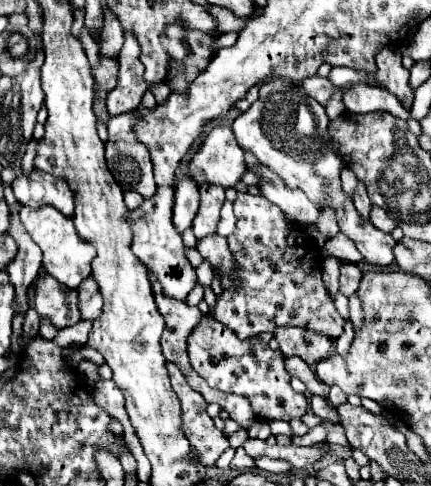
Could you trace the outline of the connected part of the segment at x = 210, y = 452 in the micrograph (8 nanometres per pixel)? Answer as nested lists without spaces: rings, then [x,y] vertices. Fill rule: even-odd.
[[[174,366],[174,392],[182,402],[182,430],[186,438],[198,452],[198,460],[204,466],[212,466],[230,446],[228,438],[214,426],[214,420],[206,412],[206,400],[186,384],[178,366]]]

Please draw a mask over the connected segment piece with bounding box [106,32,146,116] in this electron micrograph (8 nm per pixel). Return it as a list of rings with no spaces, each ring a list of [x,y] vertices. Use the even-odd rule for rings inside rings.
[[[128,32],[128,50],[120,52],[118,64],[120,64],[118,84],[112,92],[108,92],[106,98],[106,108],[110,116],[118,116],[138,108],[142,94],[146,92],[144,66],[138,60],[138,44],[134,42],[134,34],[130,32]]]

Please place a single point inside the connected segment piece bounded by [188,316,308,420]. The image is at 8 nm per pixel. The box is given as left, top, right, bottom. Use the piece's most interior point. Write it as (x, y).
(239, 366)

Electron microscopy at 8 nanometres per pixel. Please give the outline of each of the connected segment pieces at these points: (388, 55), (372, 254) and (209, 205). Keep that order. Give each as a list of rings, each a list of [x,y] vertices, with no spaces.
[[[384,46],[378,50],[378,56],[376,56],[376,66],[378,66],[378,72],[376,72],[376,80],[386,84],[388,92],[394,94],[398,100],[404,100],[406,102],[406,108],[410,110],[410,104],[412,104],[412,90],[408,86],[408,70],[402,68],[402,62],[400,62],[400,54],[394,52],[392,46]]]
[[[266,80],[260,86],[260,98],[252,104],[250,110],[240,114],[232,122],[232,132],[238,140],[238,146],[242,150],[252,152],[258,162],[274,170],[288,186],[298,186],[306,192],[306,196],[322,208],[324,204],[330,204],[336,208],[340,230],[350,236],[356,242],[356,248],[364,256],[364,260],[378,268],[388,268],[394,264],[394,244],[396,240],[374,228],[370,222],[362,222],[352,200],[342,192],[340,188],[340,170],[342,162],[330,148],[330,136],[328,136],[328,116],[324,112],[324,106],[320,106],[316,100],[310,100],[302,92],[300,84],[294,84],[292,80]]]
[[[202,184],[200,186],[200,208],[192,222],[192,230],[194,230],[196,238],[204,238],[204,236],[216,232],[222,202],[224,202],[222,186],[218,186],[218,184]]]

